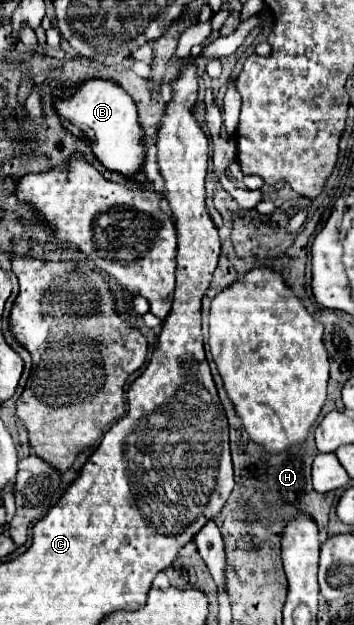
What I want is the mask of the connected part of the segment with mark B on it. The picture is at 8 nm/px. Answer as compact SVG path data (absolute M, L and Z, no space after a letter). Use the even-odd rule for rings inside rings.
M86 80L78 90L56 90L56 110L64 120L64 128L74 136L82 136L90 142L96 158L110 170L118 170L124 176L134 176L144 166L142 136L144 130L138 124L134 100L114 82Z

